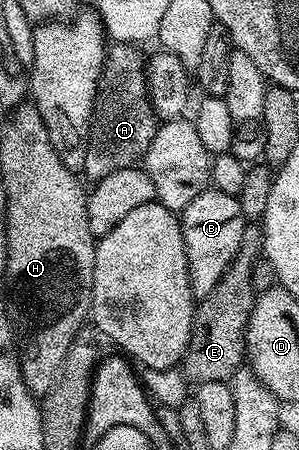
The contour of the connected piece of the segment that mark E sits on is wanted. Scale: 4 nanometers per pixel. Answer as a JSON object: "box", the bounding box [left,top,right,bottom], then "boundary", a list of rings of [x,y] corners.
{"box":[181,252,257,383],"boundary":[[[240,252],[231,262],[219,286],[195,306],[191,338],[181,362],[184,377],[191,383],[230,382],[235,372],[244,364],[247,344],[247,324],[257,296],[251,282],[253,257]]]}

